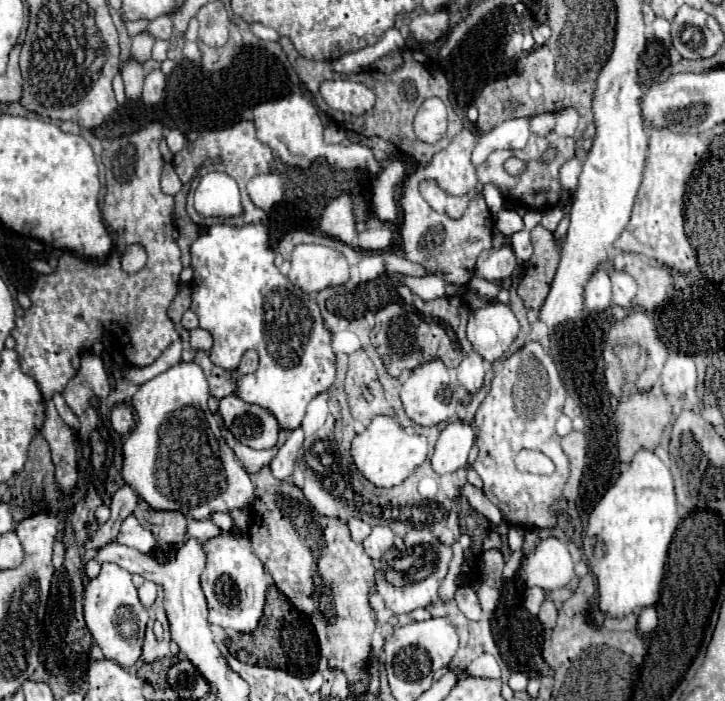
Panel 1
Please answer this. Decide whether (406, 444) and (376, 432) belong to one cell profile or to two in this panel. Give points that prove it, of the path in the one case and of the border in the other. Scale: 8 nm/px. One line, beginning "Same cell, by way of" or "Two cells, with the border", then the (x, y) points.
Same cell, by way of (391, 443)

